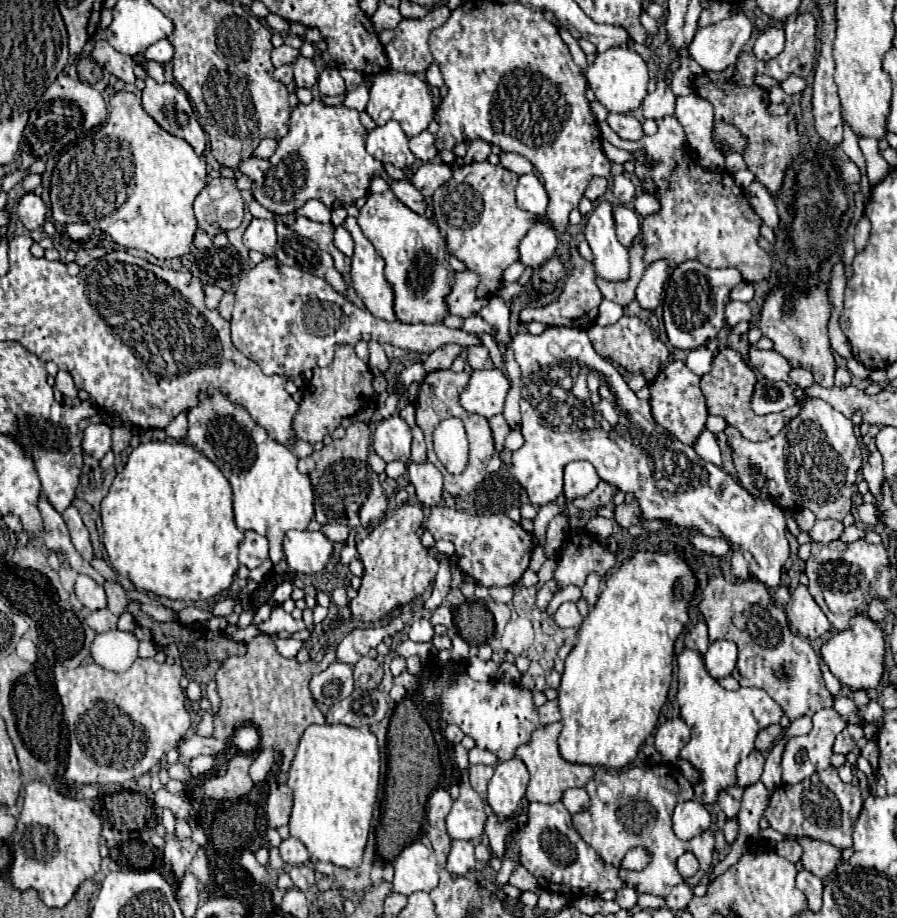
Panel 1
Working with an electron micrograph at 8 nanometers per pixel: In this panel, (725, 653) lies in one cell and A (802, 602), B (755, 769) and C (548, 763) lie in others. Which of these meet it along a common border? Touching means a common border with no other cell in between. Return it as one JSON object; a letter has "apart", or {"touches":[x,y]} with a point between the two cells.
{"A":"apart","B":"apart","C":"apart"}

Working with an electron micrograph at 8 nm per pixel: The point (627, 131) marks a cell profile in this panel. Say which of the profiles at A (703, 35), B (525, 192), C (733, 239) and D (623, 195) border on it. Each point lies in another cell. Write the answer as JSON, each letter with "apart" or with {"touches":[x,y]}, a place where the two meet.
{"A":"apart","B":"apart","C":{"touches":[619,135]},"D":"apart"}

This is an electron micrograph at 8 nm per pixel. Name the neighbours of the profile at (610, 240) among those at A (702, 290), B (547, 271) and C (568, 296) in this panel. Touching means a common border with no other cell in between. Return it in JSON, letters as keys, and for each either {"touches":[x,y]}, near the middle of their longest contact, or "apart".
{"A":"apart","B":"apart","C":{"touches":[593,268]}}

